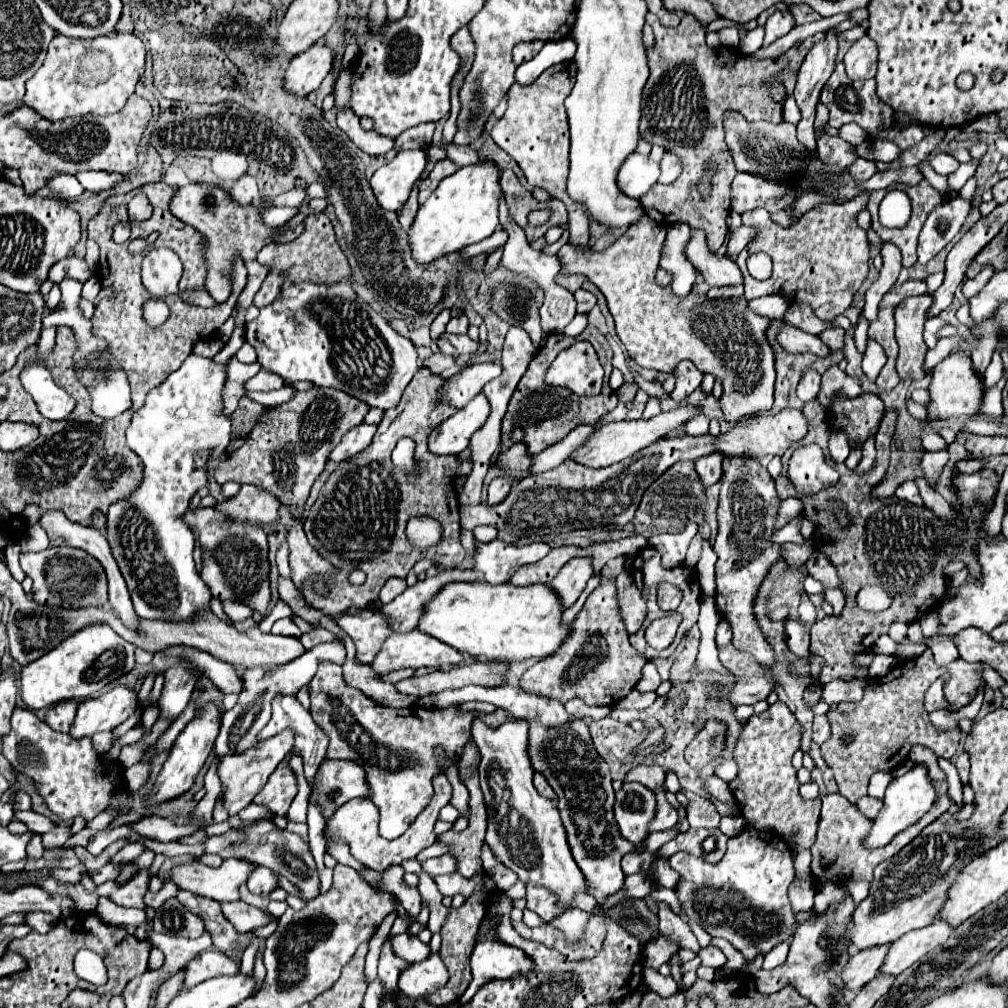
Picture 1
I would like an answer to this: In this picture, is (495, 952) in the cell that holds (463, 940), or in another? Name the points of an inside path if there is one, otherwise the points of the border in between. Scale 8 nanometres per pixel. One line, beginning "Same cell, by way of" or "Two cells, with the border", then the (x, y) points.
Two cells, with the border (459, 1002), (460, 997), (471, 983), (471, 956), (478, 940), (480, 923), (488, 914)

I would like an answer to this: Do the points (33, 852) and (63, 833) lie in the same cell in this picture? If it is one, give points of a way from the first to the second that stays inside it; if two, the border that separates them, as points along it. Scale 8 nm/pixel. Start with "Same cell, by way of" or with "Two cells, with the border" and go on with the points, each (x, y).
Two cells, with the border (41, 835), (43, 847), (45, 847), (45, 850), (47, 852)

